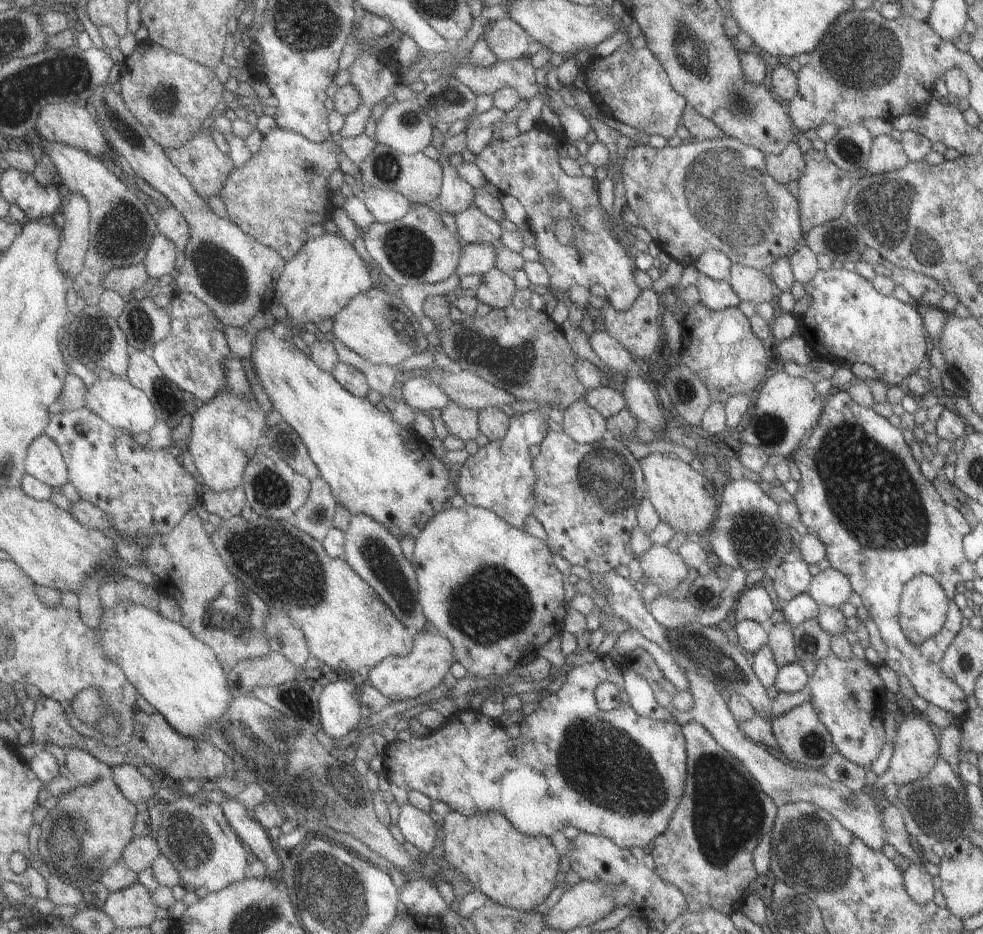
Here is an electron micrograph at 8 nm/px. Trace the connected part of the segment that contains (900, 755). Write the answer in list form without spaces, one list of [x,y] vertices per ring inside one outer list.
[[[901,716],[897,722],[896,740],[893,742],[894,752],[890,759],[887,770],[877,776],[876,782],[871,787],[865,787],[864,790],[871,794],[877,788],[883,788],[887,784],[902,785],[912,781],[924,778],[936,765],[940,758],[938,753],[940,743],[936,739],[928,721],[923,720],[921,716],[905,717]]]

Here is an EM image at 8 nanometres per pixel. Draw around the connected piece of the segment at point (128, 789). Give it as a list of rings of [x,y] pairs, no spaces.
[[[134,764],[118,765],[114,769],[114,778],[119,784],[120,790],[132,802],[154,803],[157,798],[158,784],[155,781],[148,780],[137,766]]]

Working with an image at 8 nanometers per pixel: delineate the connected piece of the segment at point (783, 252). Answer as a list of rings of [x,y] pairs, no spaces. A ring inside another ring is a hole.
[[[728,135],[722,138],[702,139],[691,141],[690,143],[680,144],[680,146],[670,147],[665,145],[663,148],[656,148],[650,145],[632,144],[626,154],[624,154],[621,180],[624,184],[624,194],[626,195],[626,204],[630,210],[638,216],[639,224],[642,225],[652,240],[658,245],[661,253],[668,254],[672,259],[679,261],[684,267],[694,264],[695,260],[707,250],[716,249],[722,251],[730,257],[732,263],[740,263],[745,267],[754,267],[763,270],[770,266],[776,259],[789,256],[803,240],[805,232],[801,227],[801,218],[799,213],[799,202],[785,184],[777,183],[768,173],[765,165],[765,155],[761,150],[750,145],[745,145],[737,138]]]

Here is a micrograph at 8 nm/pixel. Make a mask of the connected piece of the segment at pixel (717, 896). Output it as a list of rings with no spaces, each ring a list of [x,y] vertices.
[[[690,720],[682,725],[682,730],[687,748],[683,795],[668,828],[653,840],[648,851],[653,856],[656,874],[684,893],[688,911],[716,909],[731,916],[740,910],[743,898],[759,875],[753,865],[753,850],[761,844],[761,838],[771,831],[777,806],[750,771],[717,743],[703,724]]]

